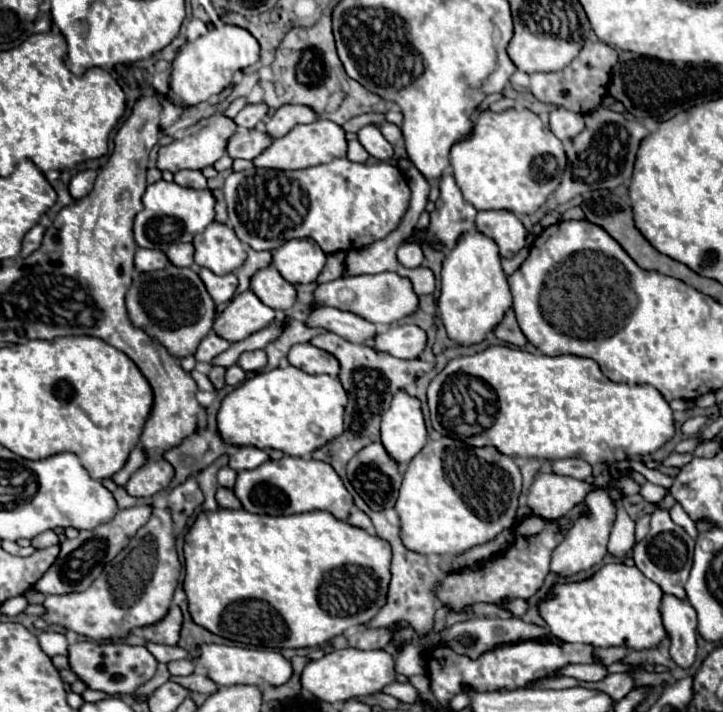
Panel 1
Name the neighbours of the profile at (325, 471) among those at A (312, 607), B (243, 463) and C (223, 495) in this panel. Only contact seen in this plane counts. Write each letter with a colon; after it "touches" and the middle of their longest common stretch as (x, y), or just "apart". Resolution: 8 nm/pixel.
A: touches (295, 513)
B: touches (255, 467)
C: touches (237, 497)

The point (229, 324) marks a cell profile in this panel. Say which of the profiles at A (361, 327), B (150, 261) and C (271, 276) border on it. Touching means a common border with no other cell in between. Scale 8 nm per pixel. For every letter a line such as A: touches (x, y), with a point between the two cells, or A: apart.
A: apart
B: apart
C: touches (259, 298)

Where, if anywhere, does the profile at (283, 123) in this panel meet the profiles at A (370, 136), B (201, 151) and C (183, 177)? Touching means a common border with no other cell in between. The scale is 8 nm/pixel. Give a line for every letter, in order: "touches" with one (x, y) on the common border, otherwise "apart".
A: apart
B: apart
C: apart

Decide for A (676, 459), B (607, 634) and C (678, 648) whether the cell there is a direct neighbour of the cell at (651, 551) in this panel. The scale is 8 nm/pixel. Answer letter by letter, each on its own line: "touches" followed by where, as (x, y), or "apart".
A: apart
B: touches (650, 579)
C: touches (676, 597)

